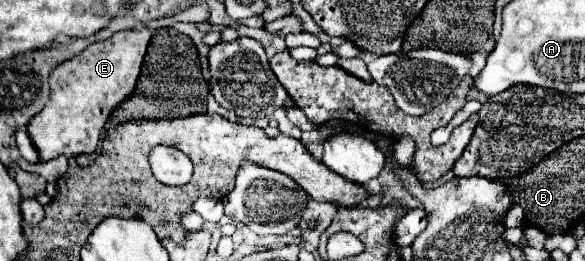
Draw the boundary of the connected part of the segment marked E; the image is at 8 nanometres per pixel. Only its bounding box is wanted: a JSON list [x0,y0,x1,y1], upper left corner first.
[27,27,151,163]

